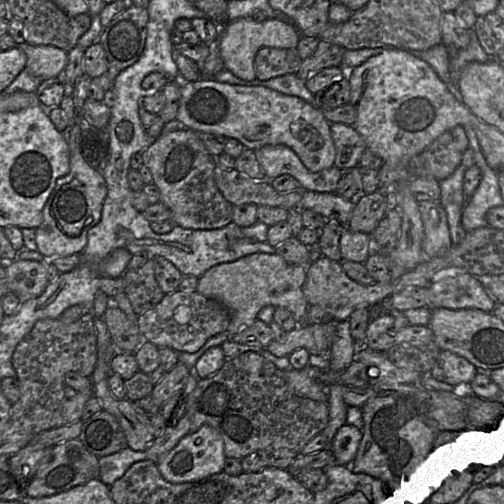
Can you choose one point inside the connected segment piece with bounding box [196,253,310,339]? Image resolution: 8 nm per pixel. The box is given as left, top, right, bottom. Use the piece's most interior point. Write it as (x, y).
(245, 286)

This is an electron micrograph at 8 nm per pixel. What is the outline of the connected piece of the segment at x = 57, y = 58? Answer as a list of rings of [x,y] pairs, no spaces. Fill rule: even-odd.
[[[19,44],[27,56],[25,69],[41,81],[57,77],[65,69],[68,52],[52,45]]]

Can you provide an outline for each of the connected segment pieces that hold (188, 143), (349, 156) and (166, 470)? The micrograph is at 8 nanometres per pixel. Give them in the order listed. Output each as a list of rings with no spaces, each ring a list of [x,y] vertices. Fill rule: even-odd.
[[[184,128],[162,133],[157,140],[142,152],[143,164],[152,174],[153,183],[160,192],[160,202],[166,205],[171,213],[171,221],[187,229],[210,230],[227,226],[233,220],[233,205],[220,192],[214,179],[215,157],[205,148],[199,133]]]
[[[332,123],[331,136],[336,149],[334,166],[343,172],[359,165],[359,160],[367,146],[353,125]]]
[[[202,426],[183,437],[179,443],[157,463],[160,474],[173,484],[195,482],[224,471],[226,456],[221,435],[210,426]]]

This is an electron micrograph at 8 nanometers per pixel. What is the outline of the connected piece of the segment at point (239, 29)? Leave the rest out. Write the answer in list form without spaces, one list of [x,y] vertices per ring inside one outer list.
[[[251,17],[238,18],[221,25],[217,39],[217,50],[226,70],[240,79],[254,80],[256,79],[254,59],[260,48],[296,48],[300,37],[300,33],[297,32],[293,25],[278,19],[267,18],[262,22],[256,22]]]

